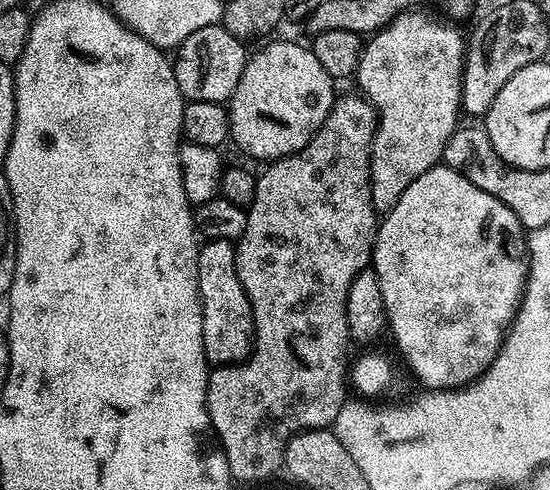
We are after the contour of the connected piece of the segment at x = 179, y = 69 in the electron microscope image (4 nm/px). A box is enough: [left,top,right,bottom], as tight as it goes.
[173,24,249,102]

